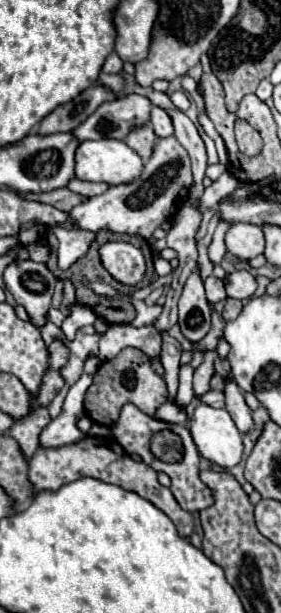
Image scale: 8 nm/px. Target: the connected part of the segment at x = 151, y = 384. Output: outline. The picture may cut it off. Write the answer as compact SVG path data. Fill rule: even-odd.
M124 348L118 356L112 360L106 360L98 366L98 372L94 374L94 382L86 392L84 408L86 414L104 426L114 426L122 406L130 402L136 408L140 408L144 414L154 416L158 406L166 402L166 382L164 378L152 368L150 358L144 352L138 352L136 348Z

